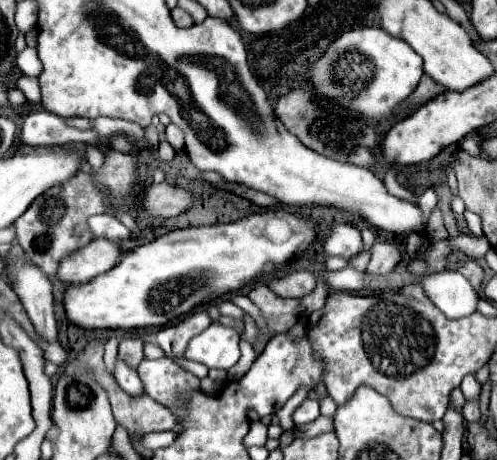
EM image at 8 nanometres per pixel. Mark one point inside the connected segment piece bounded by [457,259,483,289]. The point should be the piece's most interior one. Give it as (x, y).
(471, 270)

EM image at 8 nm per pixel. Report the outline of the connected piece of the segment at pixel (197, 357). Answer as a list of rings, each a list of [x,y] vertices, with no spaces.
[[[211,323],[199,337],[193,337],[185,357],[209,369],[229,369],[239,361],[239,335],[231,327]]]

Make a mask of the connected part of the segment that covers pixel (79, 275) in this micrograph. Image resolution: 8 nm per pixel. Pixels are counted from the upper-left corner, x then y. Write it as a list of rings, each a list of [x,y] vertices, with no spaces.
[[[93,239],[79,251],[67,255],[57,267],[57,279],[69,285],[81,285],[91,281],[93,277],[109,271],[119,259],[123,251],[119,245],[107,239]]]

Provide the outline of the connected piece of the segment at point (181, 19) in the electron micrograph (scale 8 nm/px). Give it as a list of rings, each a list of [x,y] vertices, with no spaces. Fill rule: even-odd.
[[[181,7],[171,9],[171,17],[173,17],[177,27],[191,27],[193,25],[193,17],[185,9],[181,9]]]

